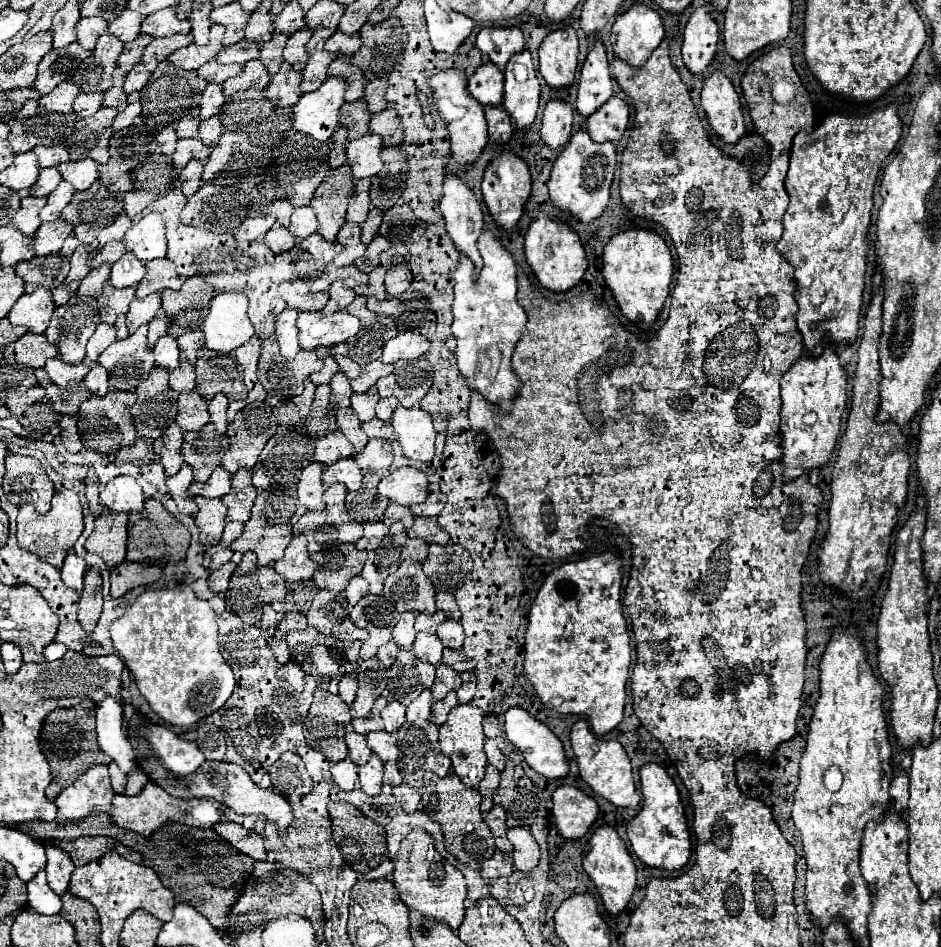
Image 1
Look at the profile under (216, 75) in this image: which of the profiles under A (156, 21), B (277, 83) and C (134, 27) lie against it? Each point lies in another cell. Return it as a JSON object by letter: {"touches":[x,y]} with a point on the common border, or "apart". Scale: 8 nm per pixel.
{"A":"apart","B":"apart","C":"apart"}

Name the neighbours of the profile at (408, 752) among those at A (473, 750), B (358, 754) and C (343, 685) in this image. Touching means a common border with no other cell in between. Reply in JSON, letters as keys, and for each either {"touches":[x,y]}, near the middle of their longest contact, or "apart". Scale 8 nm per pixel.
{"A":{"touches":[440,749]},"B":"apart","C":"apart"}

